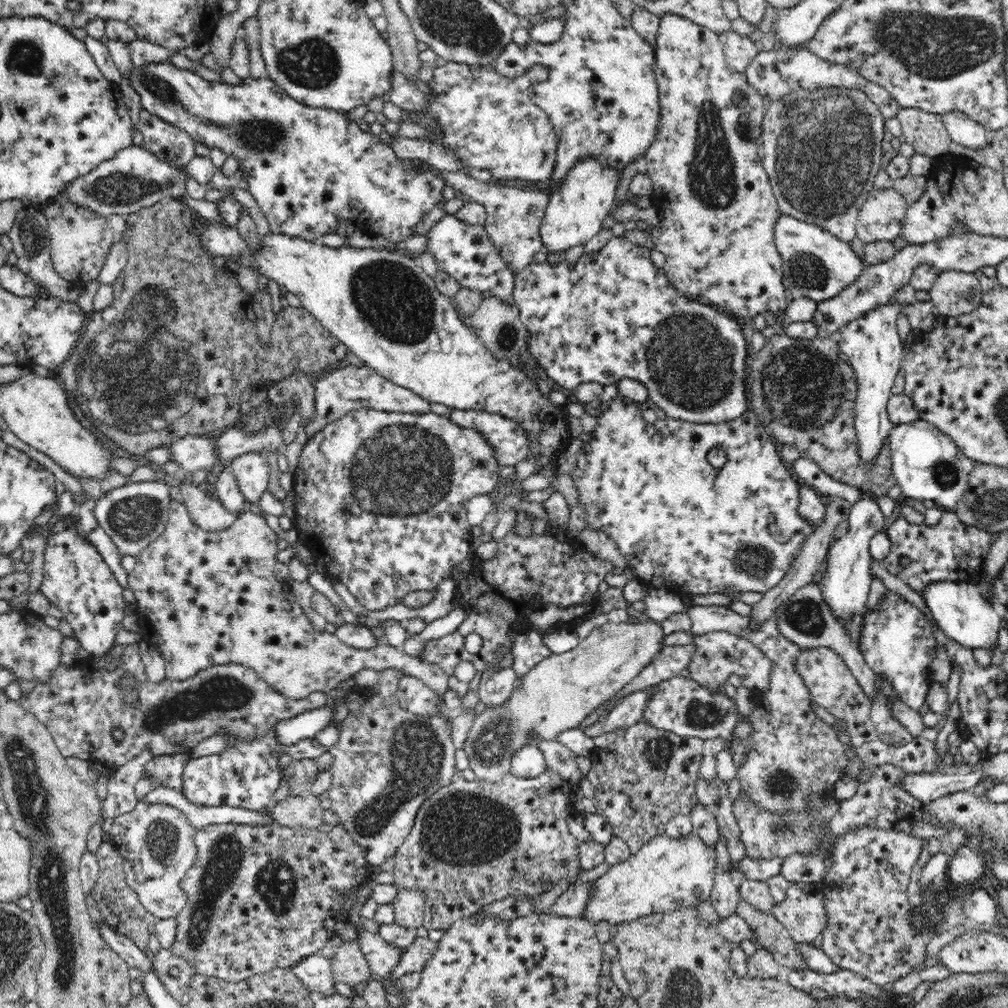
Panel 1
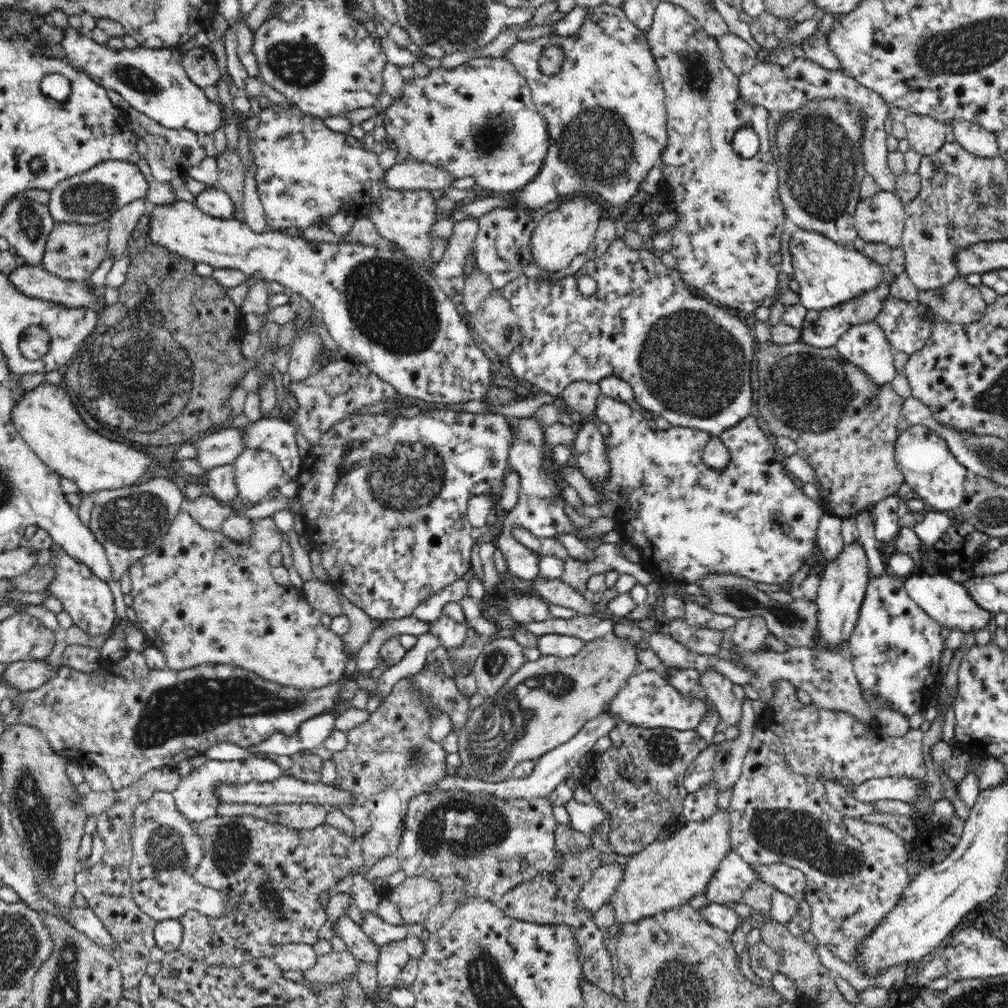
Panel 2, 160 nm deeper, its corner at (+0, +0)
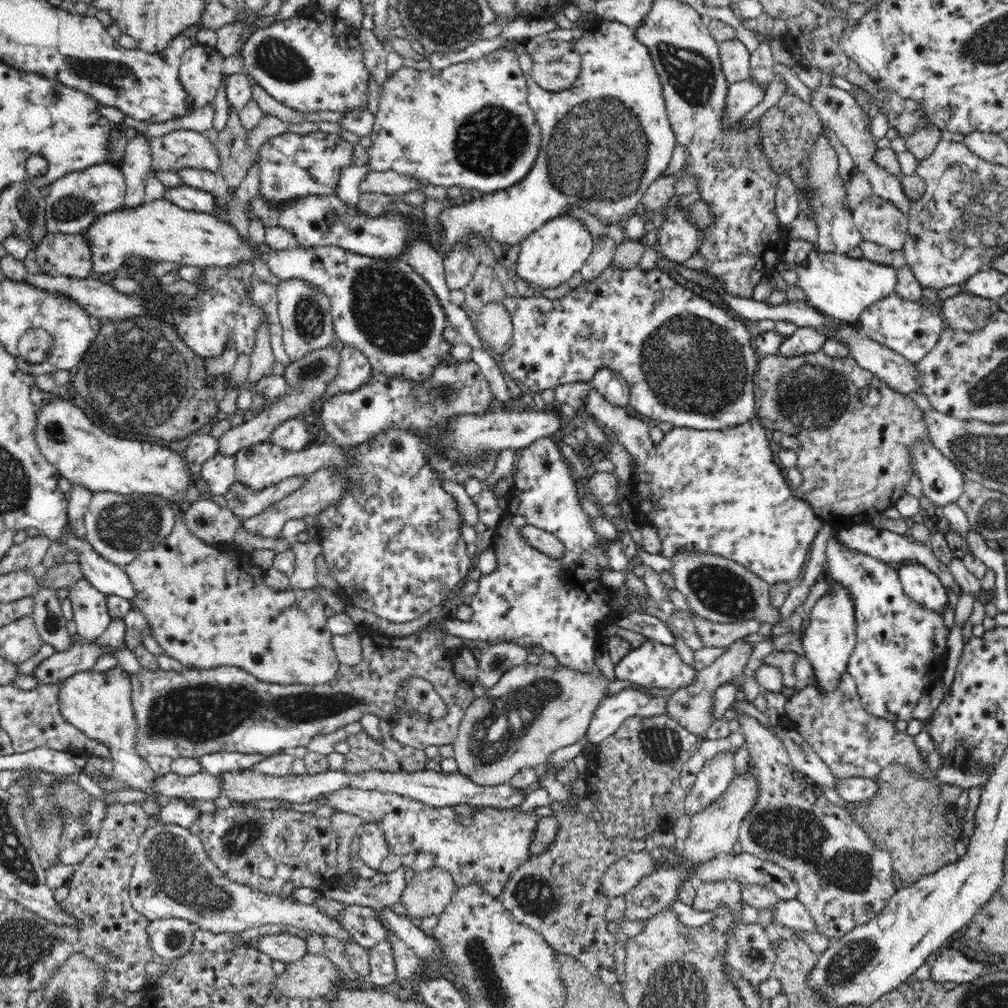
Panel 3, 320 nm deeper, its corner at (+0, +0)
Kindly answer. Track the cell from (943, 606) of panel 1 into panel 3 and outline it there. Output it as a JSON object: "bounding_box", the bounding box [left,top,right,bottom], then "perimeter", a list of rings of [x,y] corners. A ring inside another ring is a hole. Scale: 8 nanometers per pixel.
{"bounding_box":[897,564,948,612],"perimeter":[[[923,564],[902,565],[897,570],[903,591],[914,602],[935,610],[943,612],[944,606],[948,604],[946,587],[940,582],[940,579],[930,572]]]}

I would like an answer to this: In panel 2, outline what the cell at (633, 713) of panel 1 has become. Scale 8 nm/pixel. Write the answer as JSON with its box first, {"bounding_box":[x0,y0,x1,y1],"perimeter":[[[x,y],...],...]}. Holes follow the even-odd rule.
{"bounding_box":[433,713,621,802],"perimeter":[[[603,713],[597,718],[590,719],[580,730],[580,733],[576,734],[569,742],[558,746],[554,751],[543,754],[537,761],[533,771],[524,778],[513,778],[512,776],[497,782],[483,781],[482,779],[473,778],[471,776],[460,776],[458,774],[449,775],[446,774],[444,778],[440,778],[434,786],[433,791],[466,791],[470,795],[490,795],[496,797],[501,802],[512,802],[512,800],[528,800],[533,798],[548,797],[552,794],[556,786],[560,782],[564,781],[569,774],[574,772],[580,758],[582,758],[588,752],[592,752],[591,749],[596,744],[599,738],[608,735],[618,724],[621,722],[620,717],[611,717],[609,714]]]}

